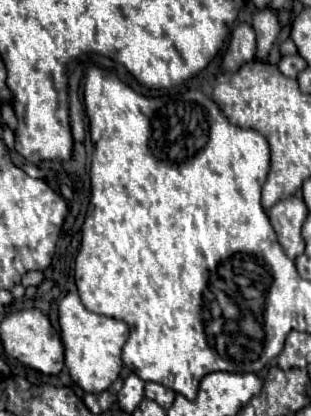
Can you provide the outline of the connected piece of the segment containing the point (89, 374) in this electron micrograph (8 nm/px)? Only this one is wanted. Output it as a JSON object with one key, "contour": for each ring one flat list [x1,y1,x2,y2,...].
{"contour":[[68,292,60,304,58,304,58,322,60,322,60,338,64,344,64,364,68,368,68,372,72,372,72,380,90,394,98,394,108,390,108,386,118,378,120,368,122,368,122,346,128,340,128,326,116,318,108,318,102,314,94,314,90,312,82,302,80,296,74,292]]}

